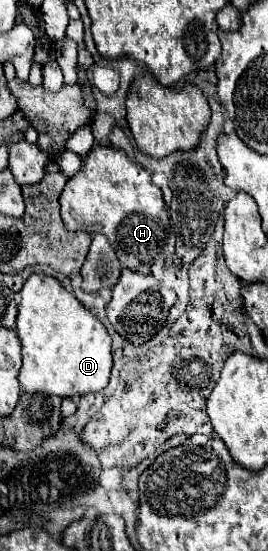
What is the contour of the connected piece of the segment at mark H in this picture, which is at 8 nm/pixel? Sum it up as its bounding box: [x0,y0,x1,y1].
[59,145,175,273]

